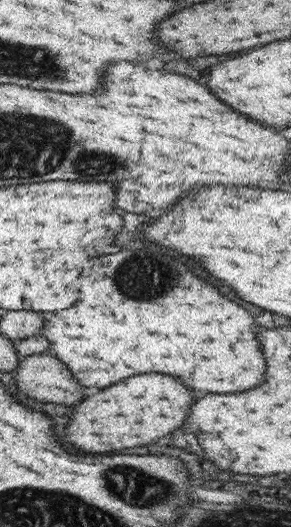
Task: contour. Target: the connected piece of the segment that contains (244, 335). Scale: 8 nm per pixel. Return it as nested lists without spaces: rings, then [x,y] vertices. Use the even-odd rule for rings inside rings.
[[[149,248],[121,250],[101,256],[101,262],[99,258],[91,260],[91,266],[83,266],[81,272],[77,272],[77,280],[79,278],[85,280],[85,286],[89,284],[87,296],[73,308],[51,314],[45,320],[43,336],[51,344],[49,350],[67,364],[83,386],[103,388],[139,372],[163,372],[177,376],[193,390],[225,394],[255,388],[263,380],[265,360],[255,338],[255,320],[251,322],[251,314],[239,304],[227,300],[217,286],[207,280],[203,284],[203,278],[195,274],[195,268],[189,272],[185,256],[171,256],[165,252],[155,254],[155,250]]]

